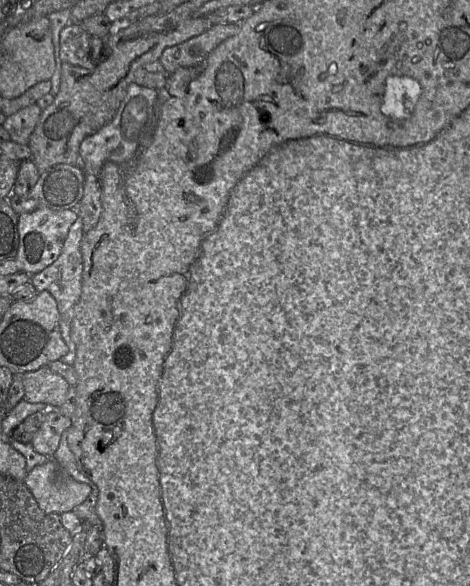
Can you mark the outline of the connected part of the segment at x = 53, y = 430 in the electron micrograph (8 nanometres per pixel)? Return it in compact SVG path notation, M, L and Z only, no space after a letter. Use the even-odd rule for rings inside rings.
M57 410L45 414L45 420L33 437L31 444L37 453L53 458L62 434L69 430L72 420Z

